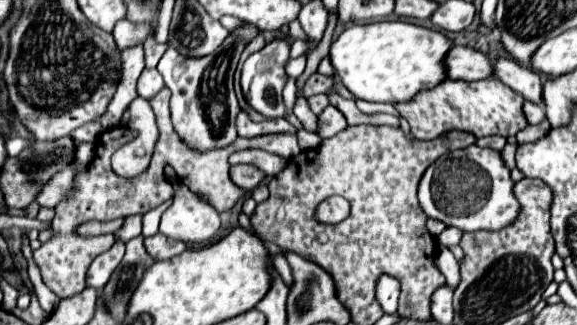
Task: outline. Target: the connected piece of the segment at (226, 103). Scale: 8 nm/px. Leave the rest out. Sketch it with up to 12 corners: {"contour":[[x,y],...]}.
{"contour":[[244,23],[220,53],[158,71],[178,135],[194,149],[236,139],[234,71],[260,31]]}

